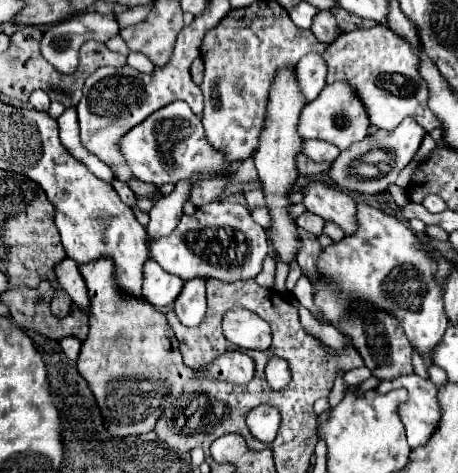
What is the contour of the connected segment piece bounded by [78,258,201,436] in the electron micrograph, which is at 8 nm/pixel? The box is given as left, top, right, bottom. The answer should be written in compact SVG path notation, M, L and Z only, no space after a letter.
M98 258L96 262L88 262L78 266L80 274L86 282L88 296L90 296L90 332L86 340L82 342L82 350L78 356L78 372L86 378L90 384L90 390L94 392L98 406L102 408L102 416L106 420L106 426L110 428L112 436L138 436L152 432L156 422L160 420L160 392L168 392L174 396L180 396L184 392L186 382L198 379L201 373L188 368L182 362L178 340L174 336L174 330L170 328L166 314L156 310L150 302L138 296L130 296L120 292L116 280L114 280L114 268L112 258Z

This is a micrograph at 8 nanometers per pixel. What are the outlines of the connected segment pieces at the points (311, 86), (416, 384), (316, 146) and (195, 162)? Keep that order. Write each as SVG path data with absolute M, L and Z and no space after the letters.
M304 56L296 64L296 80L306 102L312 102L326 86L326 62L322 56Z
M410 374L398 380L382 380L376 386L376 392L386 394L398 388L408 390L408 400L398 406L398 414L406 426L408 444L416 448L418 444L424 444L430 438L430 432L434 432L438 424L438 416L440 416L438 398L436 398L438 386L434 386L430 380Z
M304 140L302 154L316 164L332 164L338 158L340 150L334 144L324 140Z
M172 102L152 116L148 116L142 124L134 126L122 140L120 148L134 172L134 176L142 182L160 184L176 184L178 180L190 178L194 172L210 172L210 176L226 174L232 166L222 164L222 154L212 150L206 142L204 128L200 118L190 110L186 102Z

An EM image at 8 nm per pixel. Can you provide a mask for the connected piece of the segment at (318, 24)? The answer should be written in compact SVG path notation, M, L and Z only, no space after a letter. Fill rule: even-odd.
M318 10L318 14L312 20L312 32L320 42L334 42L336 40L336 18L330 10Z

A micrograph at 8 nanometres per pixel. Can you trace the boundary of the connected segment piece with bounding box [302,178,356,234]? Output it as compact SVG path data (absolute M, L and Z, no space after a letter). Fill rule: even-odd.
M318 178L308 184L306 190L302 190L308 212L314 212L322 216L324 220L334 220L346 234L354 232L356 220L354 220L354 200L344 190L332 186L324 178Z

